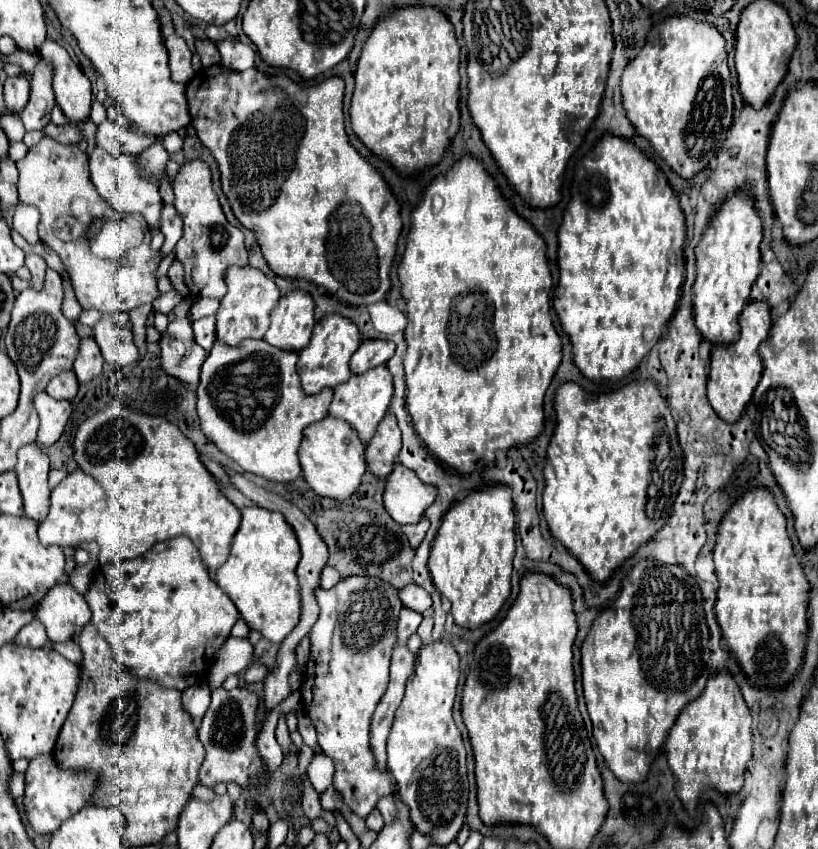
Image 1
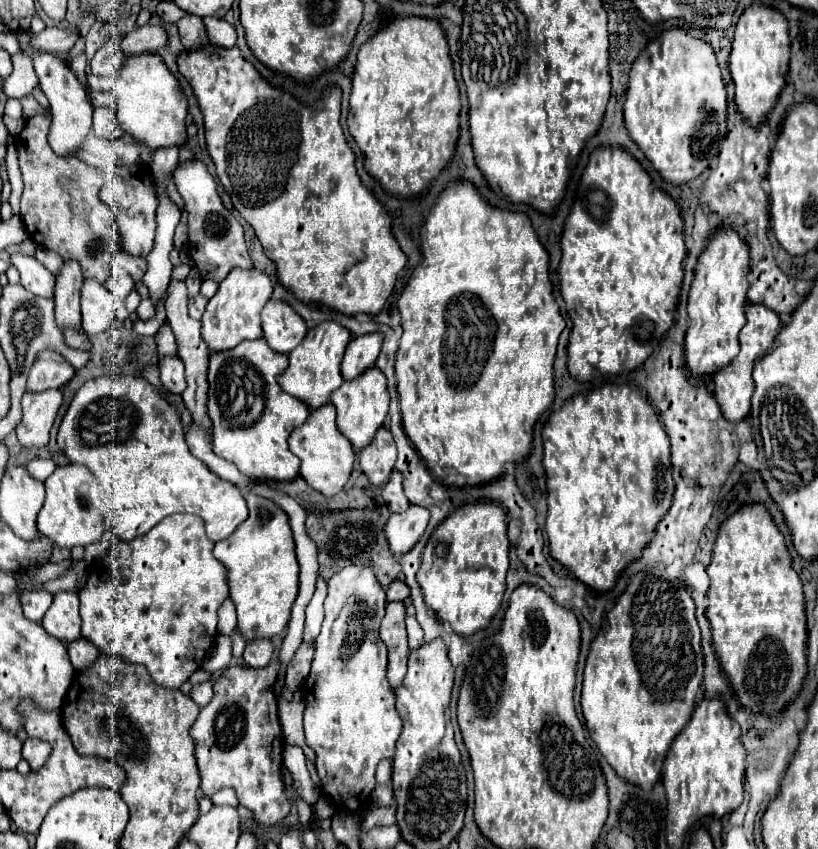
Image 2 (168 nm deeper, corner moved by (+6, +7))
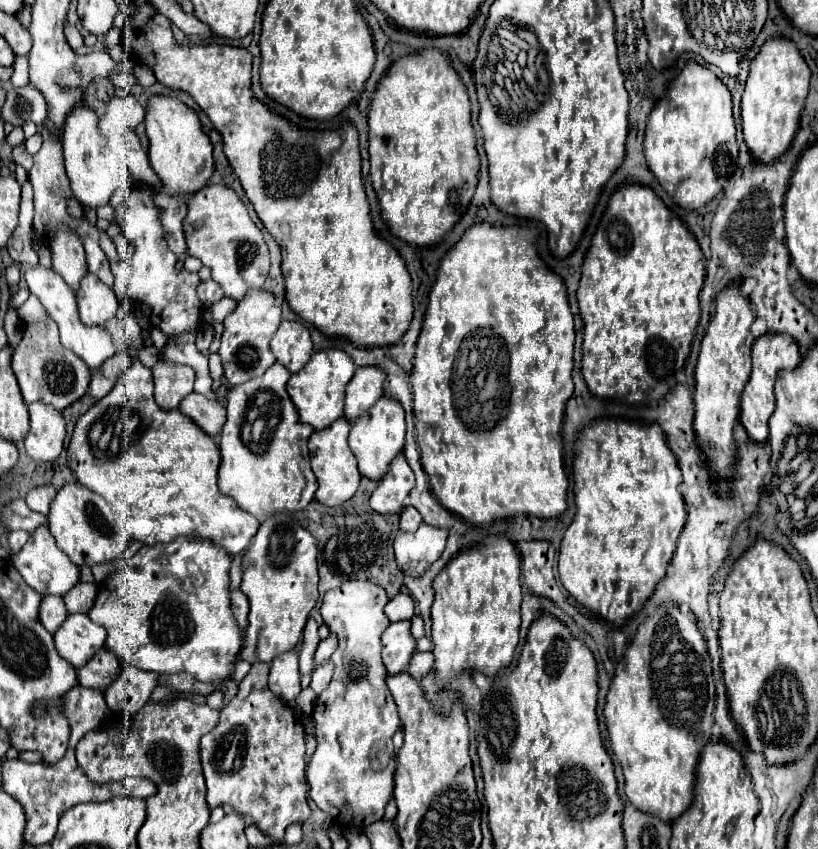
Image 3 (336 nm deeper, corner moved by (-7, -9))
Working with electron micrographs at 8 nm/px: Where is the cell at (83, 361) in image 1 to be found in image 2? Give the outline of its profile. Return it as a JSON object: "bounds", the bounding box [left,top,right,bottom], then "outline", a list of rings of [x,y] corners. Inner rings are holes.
{"bounds":[55,262,83,330],"outline":[[[65,262],[55,286],[55,322],[59,330],[81,328],[81,284],[83,274],[77,262]]]}

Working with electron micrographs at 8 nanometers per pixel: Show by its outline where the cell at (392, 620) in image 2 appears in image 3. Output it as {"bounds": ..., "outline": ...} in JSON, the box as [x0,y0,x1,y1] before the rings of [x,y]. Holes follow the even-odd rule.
{"bounds":[382,622,416,672],"outline":[[[392,622],[382,632],[382,660],[390,672],[404,672],[410,656],[414,654],[416,640],[410,634],[410,622]]]}

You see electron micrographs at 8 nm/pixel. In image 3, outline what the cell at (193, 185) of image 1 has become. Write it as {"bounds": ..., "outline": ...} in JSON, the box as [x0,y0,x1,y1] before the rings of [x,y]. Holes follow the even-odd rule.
{"bounds":[184,184,270,300],"outline":[[[208,184],[200,192],[186,196],[184,200],[188,204],[188,214],[184,222],[188,252],[192,256],[198,256],[200,262],[210,268],[214,280],[222,286],[224,294],[234,300],[242,300],[248,290],[262,288],[270,264],[268,246],[238,194],[228,186]]]}

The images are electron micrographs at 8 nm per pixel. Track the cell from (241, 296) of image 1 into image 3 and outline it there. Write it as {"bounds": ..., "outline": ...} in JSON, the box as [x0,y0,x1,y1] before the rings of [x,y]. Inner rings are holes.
{"bounds":[218,290,280,386],"outline":[[[250,290],[244,300],[238,302],[238,308],[226,316],[224,320],[224,334],[222,334],[222,346],[218,350],[222,364],[224,364],[224,376],[228,378],[230,386],[242,384],[254,376],[260,376],[270,368],[276,360],[270,350],[270,340],[280,324],[280,306],[276,304],[276,298],[266,290]]]}

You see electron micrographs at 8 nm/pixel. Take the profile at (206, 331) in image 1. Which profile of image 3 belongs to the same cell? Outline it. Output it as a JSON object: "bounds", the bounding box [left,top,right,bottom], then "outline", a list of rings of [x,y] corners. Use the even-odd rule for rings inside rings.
{"bounds":[196,278,224,308],"outline":[[[212,278],[200,280],[200,284],[198,284],[198,288],[196,288],[196,294],[198,294],[198,298],[202,300],[202,304],[204,304],[206,308],[210,308],[216,300],[220,300],[220,298],[224,296],[222,288],[218,288],[218,282],[212,280]]]}

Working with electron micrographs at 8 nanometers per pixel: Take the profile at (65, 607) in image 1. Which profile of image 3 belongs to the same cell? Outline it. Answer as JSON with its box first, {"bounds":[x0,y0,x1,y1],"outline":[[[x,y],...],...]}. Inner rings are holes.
{"bounds":[54,614,106,668],"outline":[[[70,614],[54,634],[58,654],[72,666],[80,668],[104,644],[106,630],[94,624],[86,614]]]}

